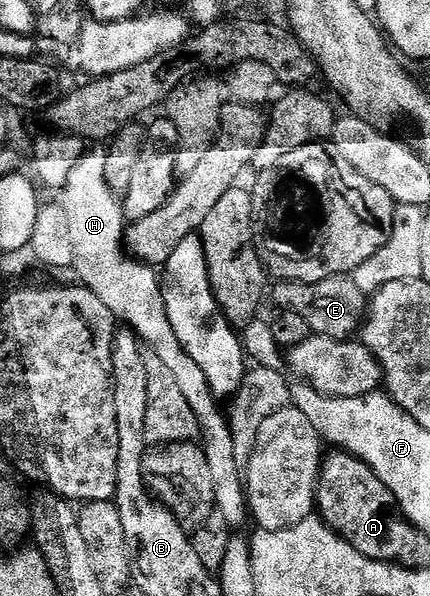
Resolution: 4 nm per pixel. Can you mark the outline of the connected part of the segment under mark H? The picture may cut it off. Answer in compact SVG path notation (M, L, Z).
M88 150L80 157L77 165L73 165L73 173L69 173L69 181L62 188L61 195L61 206L65 209L65 217L69 217L73 241L71 267L79 278L76 280L97 293L116 320L130 327L145 344L146 350L157 353L165 369L173 373L185 401L189 401L189 409L193 409L193 417L197 417L201 446L213 476L215 509L221 513L221 517L225 517L225 521L229 521L233 529L245 526L249 523L245 477L237 465L228 416L224 408L223 411L219 408L222 407L220 400L215 398L213 389L209 389L205 373L201 373L197 361L185 353L181 341L177 341L177 333L173 333L173 325L169 325L161 279L155 276L156 268L132 258L125 250L123 204L120 196L109 189L109 181L105 181L105 154L102 150Z

